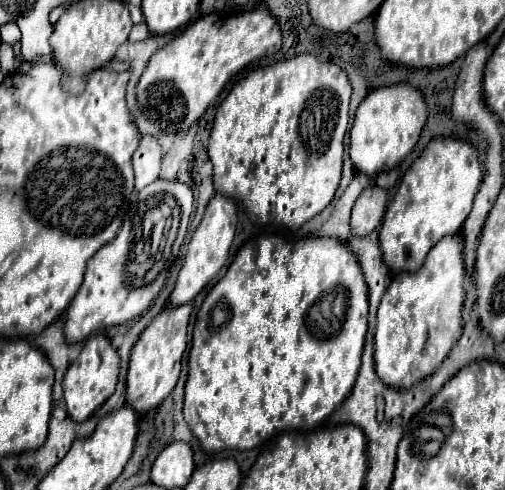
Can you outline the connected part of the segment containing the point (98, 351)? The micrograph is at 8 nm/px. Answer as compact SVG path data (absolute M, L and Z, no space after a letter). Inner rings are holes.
M92 335L84 343L82 353L68 367L64 381L62 381L64 401L66 401L66 407L68 407L68 413L74 421L86 421L94 413L94 409L98 409L114 393L114 387L116 387L116 381L118 381L118 365L120 365L120 357L118 357L118 353L112 347L108 337Z

